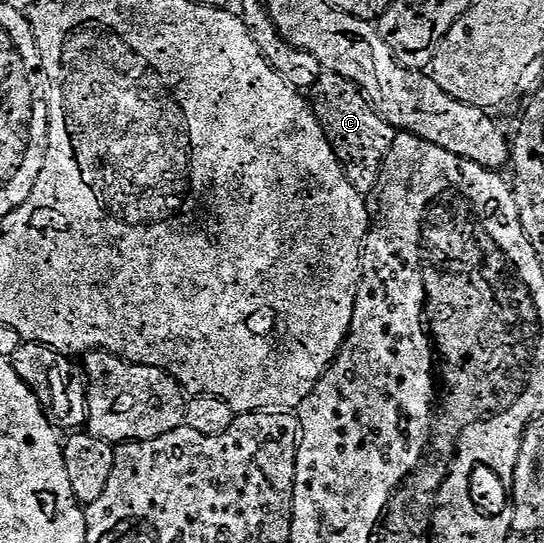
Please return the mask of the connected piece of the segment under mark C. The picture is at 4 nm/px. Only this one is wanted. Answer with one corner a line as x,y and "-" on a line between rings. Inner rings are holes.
331,73
325,74
322,82
316,87
314,98
316,98
316,103
314,102
316,119
320,122
322,133
330,145
332,156
344,171
344,178
360,195
365,197
372,195
382,177
382,169
386,169
390,153
396,148
398,132
372,108
372,104
364,98
364,93
359,87
355,87
353,83
342,77

